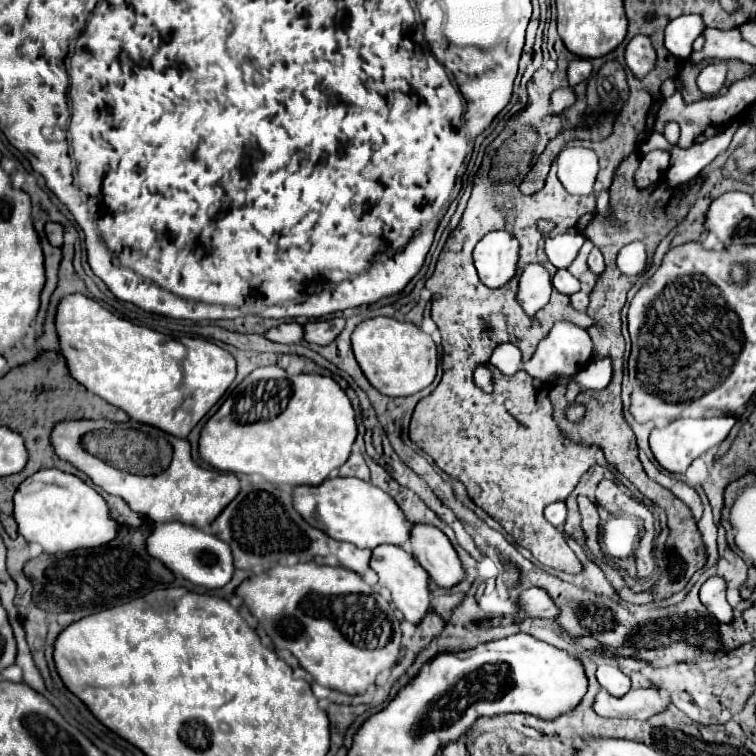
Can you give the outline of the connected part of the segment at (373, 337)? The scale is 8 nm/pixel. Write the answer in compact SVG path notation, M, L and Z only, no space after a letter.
M382 316L364 320L356 326L352 334L352 350L368 382L384 396L392 398L412 396L428 388L436 378L438 366L436 344L428 334L424 334L410 322Z

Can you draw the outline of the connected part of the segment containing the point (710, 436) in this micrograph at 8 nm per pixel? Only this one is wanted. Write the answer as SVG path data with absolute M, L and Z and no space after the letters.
M678 418L664 428L652 430L650 448L662 468L666 468L668 472L684 474L690 462L700 454L704 454L708 448L718 446L728 436L734 424L736 424L736 418Z

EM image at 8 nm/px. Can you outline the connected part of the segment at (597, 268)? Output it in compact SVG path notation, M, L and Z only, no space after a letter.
M594 246L594 250L590 252L590 256L588 256L588 266L590 266L594 272L602 274L602 270L604 270L604 258L602 258L602 252L598 250L598 246Z

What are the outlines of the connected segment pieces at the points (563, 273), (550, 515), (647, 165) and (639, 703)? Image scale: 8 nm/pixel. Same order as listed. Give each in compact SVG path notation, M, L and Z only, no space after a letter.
M558 270L554 276L554 288L560 294L574 294L580 290L580 282L568 272L568 270Z
M554 502L546 508L546 520L552 524L552 526L562 526L564 524L564 518L566 518L566 504L564 502Z
M654 150L644 154L640 160L640 168L634 174L634 182L638 188L648 188L658 184L664 178L664 172L669 167L670 154L666 158L668 152L662 150Z
M655 686L632 688L622 698L614 698L606 690L600 690L594 702L594 710L606 718L634 718L644 720L654 714L662 714L670 708L670 698Z

